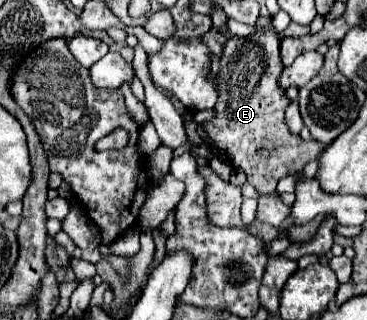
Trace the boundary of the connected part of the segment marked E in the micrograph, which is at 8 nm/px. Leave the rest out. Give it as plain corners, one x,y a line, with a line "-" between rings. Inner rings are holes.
259,17
259,27
263,25
269,27
249,39
231,37
227,41
221,57
221,93
215,105
215,117
209,123
203,123
203,129
215,137
219,143
217,149
227,157
227,161
243,167
247,181
261,195
273,195
279,179
299,173
309,161
317,159
325,147
315,139
303,141
287,129
285,107
289,105
289,99
277,85
279,73
283,71
279,37
273,33
269,17

